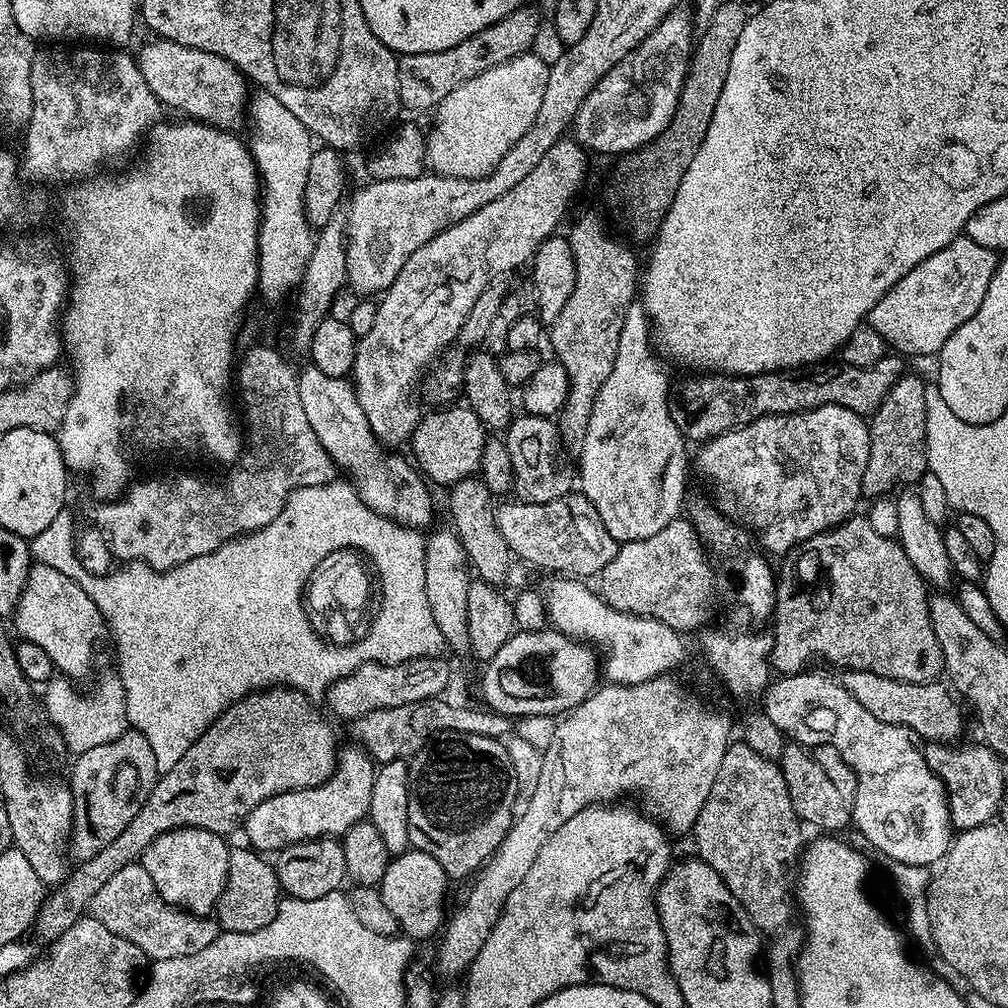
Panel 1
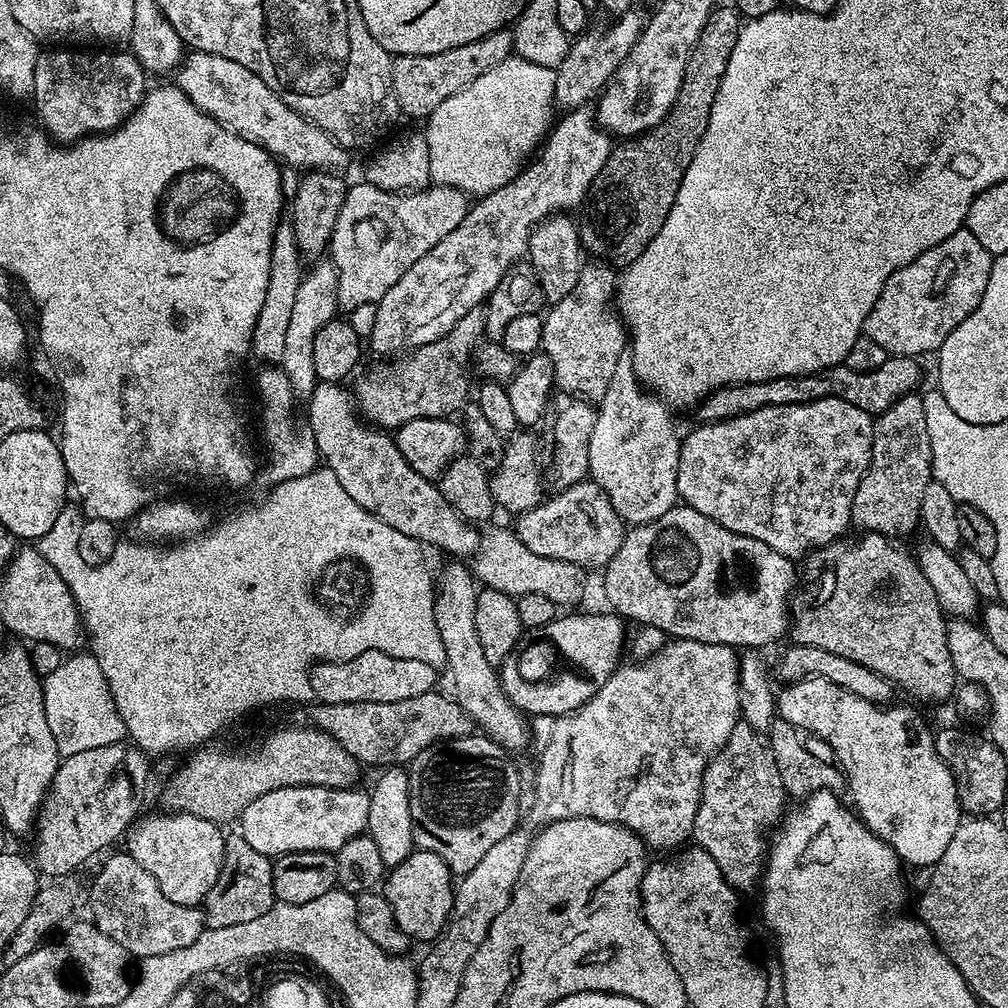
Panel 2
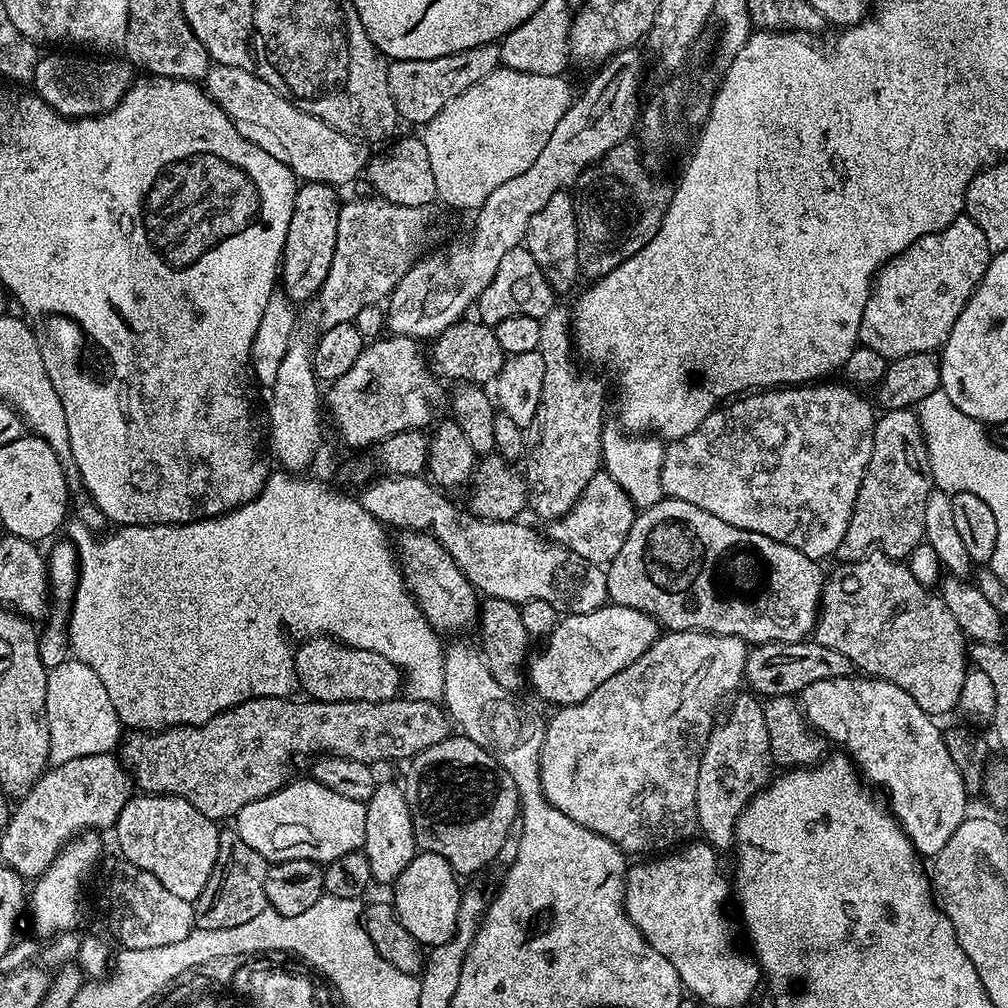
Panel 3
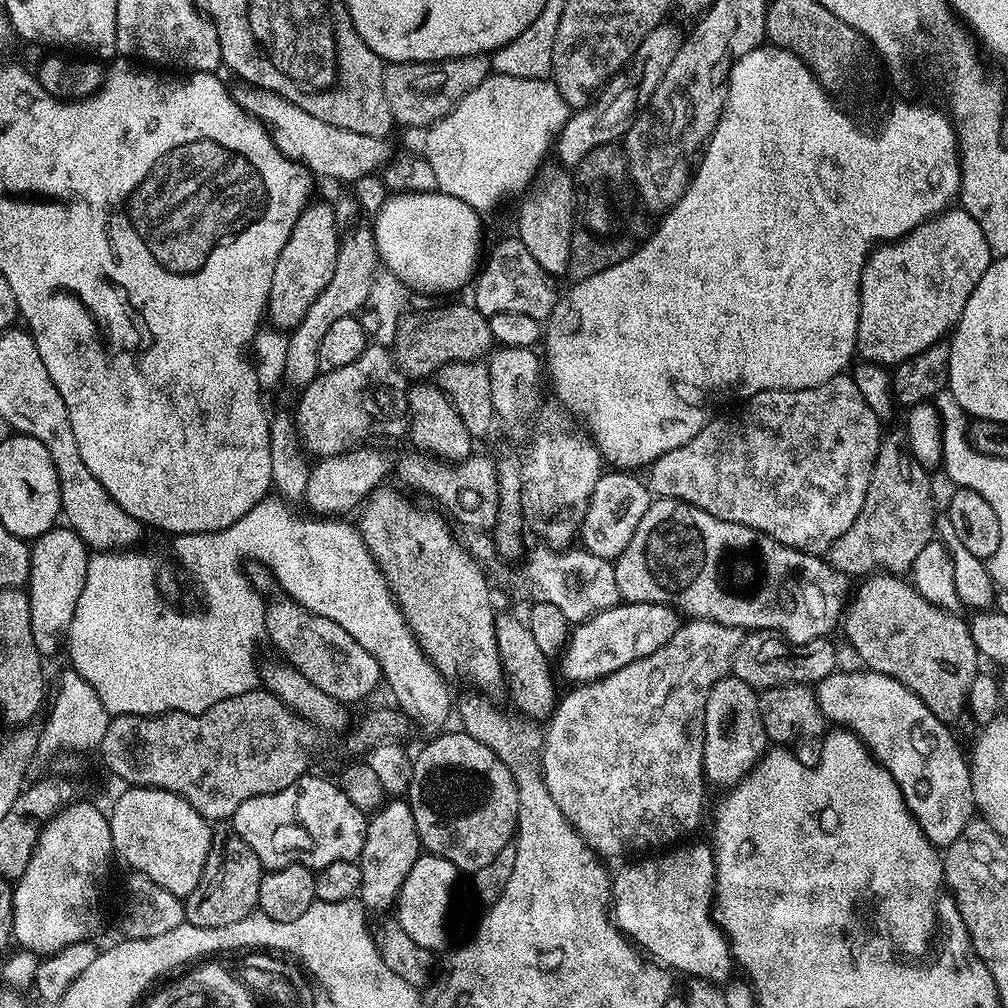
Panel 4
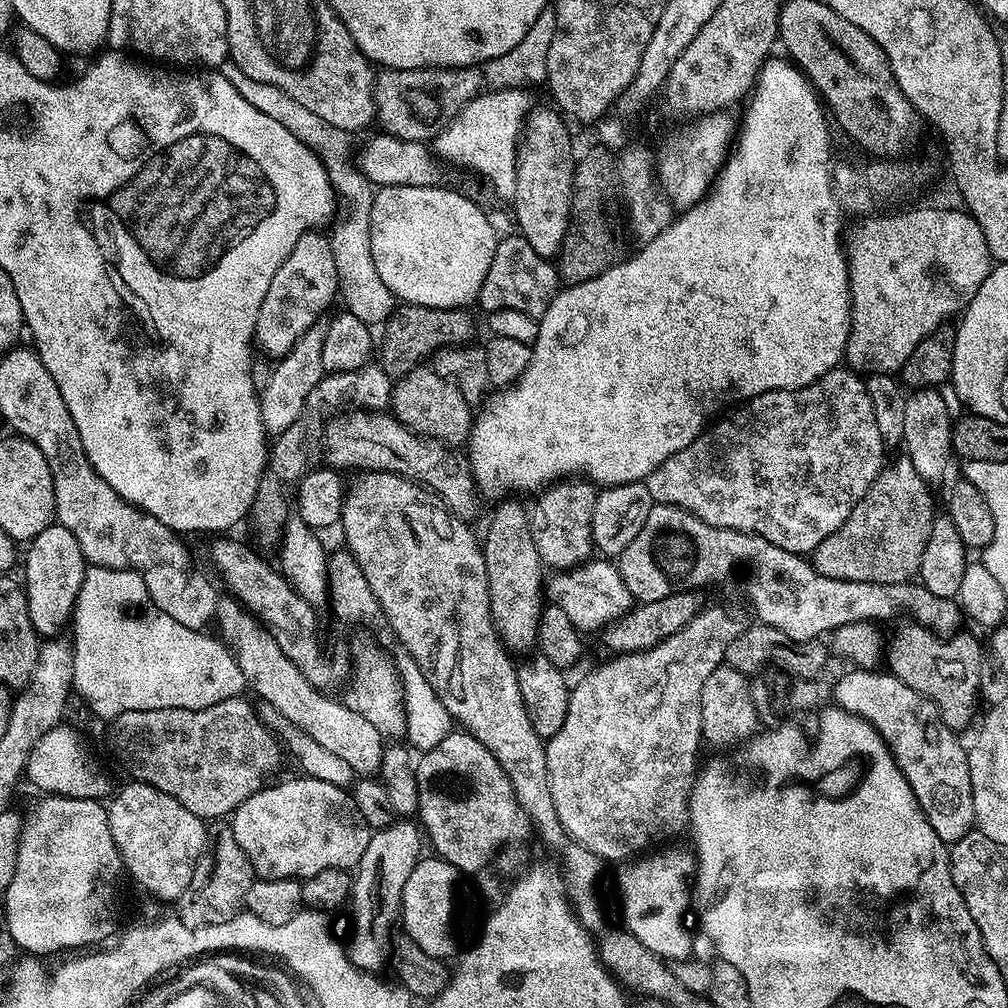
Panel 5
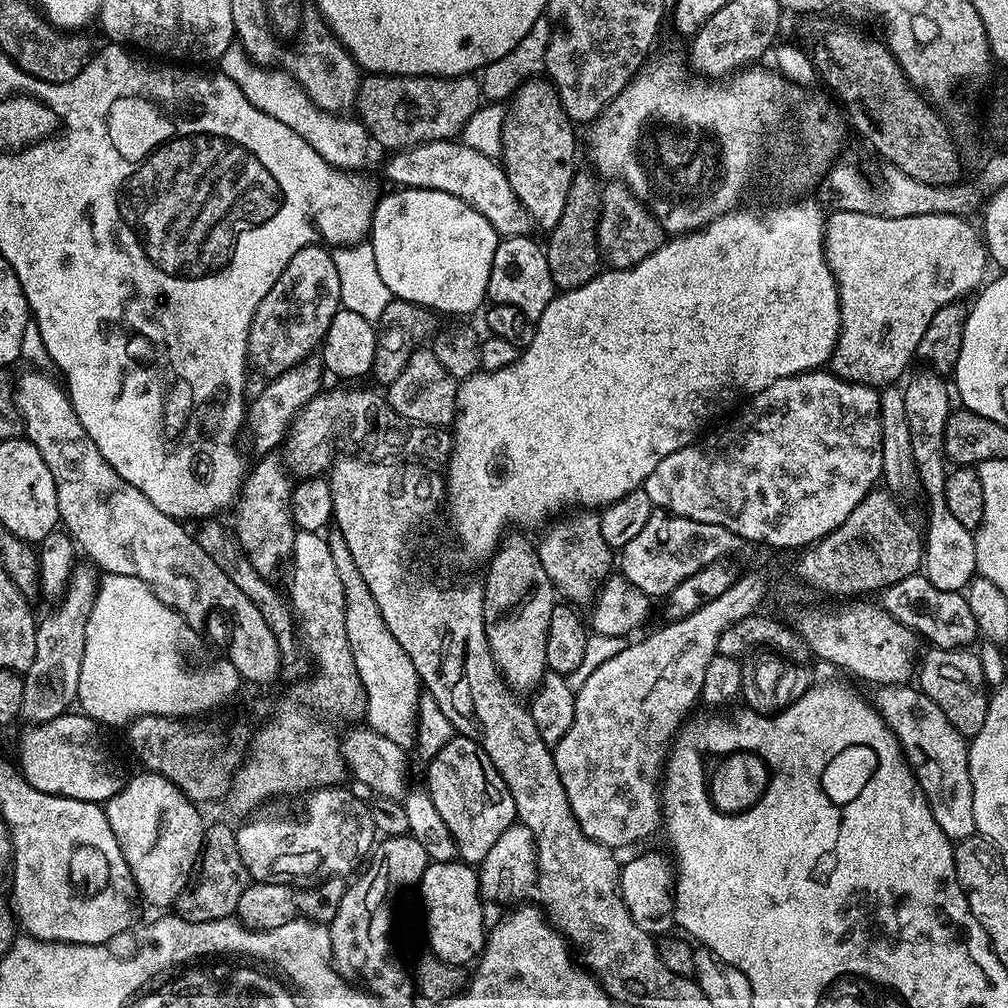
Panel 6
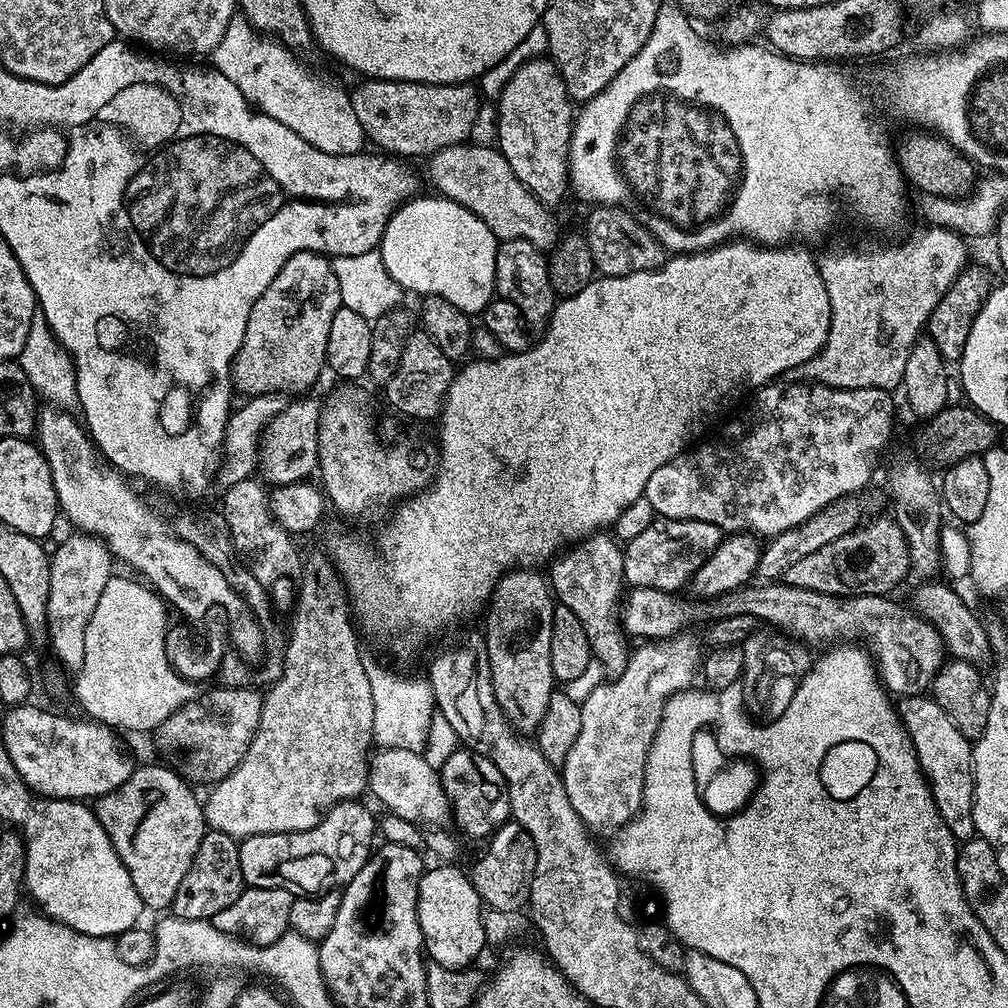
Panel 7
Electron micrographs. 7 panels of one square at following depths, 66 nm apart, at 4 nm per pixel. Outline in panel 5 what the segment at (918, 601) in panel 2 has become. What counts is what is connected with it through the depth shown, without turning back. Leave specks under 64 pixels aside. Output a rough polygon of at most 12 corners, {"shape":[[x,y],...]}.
{"shape":[[907,622],[886,644],[887,671],[942,722],[975,721],[982,644]]}

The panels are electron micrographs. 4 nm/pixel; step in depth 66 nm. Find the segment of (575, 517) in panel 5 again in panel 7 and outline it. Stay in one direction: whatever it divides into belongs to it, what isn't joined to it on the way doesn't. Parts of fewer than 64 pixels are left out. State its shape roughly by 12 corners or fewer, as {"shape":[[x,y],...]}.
{"shape":[[607,531],[551,561],[555,599],[578,614],[615,678],[630,655],[618,611],[624,548]]}

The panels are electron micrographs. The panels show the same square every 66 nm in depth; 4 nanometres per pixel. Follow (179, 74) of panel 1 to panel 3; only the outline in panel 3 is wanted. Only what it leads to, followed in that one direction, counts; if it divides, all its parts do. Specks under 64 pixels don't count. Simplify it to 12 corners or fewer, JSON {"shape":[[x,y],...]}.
{"shape":[[213,63],[208,97],[301,181],[365,171],[361,141],[250,70]]}

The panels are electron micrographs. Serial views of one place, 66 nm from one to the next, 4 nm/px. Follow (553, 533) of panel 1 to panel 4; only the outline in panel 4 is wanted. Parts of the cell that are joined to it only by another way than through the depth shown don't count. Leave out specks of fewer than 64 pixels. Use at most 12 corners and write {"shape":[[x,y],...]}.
{"shape":[[628,470],[598,478],[578,529],[590,554],[615,561],[650,503]]}

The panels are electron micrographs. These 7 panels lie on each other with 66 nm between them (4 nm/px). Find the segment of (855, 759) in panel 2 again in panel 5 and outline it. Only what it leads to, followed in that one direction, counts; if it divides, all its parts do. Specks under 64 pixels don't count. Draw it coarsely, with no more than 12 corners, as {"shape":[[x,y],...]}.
{"shape":[[848,671],[835,707],[872,723],[934,834],[976,823],[968,753],[925,696]]}

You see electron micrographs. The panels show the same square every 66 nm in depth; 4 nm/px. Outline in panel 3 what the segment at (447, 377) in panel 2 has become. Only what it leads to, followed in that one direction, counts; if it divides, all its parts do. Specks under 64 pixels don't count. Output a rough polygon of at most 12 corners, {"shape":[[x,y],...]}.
{"shape":[[385,334],[327,385],[356,448],[433,423],[441,381]]}

